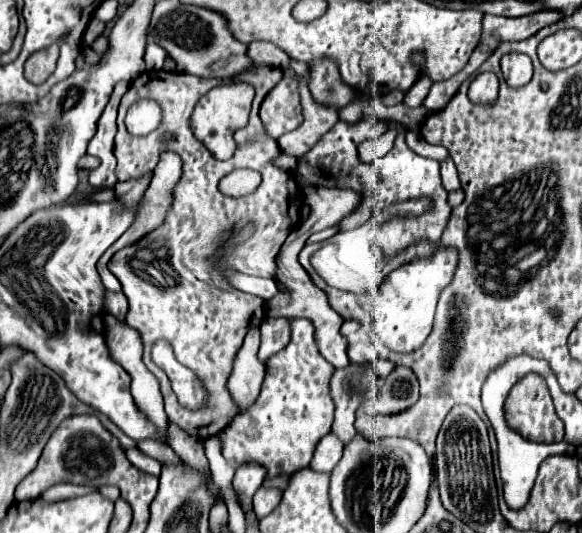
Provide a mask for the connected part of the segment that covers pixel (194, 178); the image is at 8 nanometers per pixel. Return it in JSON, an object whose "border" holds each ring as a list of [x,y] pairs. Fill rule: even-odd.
{"border":[[[253,65],[253,73],[241,73],[241,77],[231,77],[235,81],[251,83],[255,87],[255,99],[249,123],[237,129],[237,133],[233,133],[237,149],[227,161],[213,159],[213,155],[193,137],[193,131],[189,129],[189,119],[195,103],[211,87],[221,85],[221,79],[203,79],[163,69],[145,71],[131,83],[129,91],[123,95],[119,105],[119,131],[115,135],[113,153],[117,157],[117,177],[121,181],[137,179],[145,173],[151,173],[157,167],[163,151],[175,151],[183,161],[181,183],[177,183],[173,189],[173,203],[165,215],[165,223],[161,223],[161,227],[157,227],[151,233],[159,239],[159,247],[123,247],[111,257],[109,271],[123,285],[123,293],[129,301],[125,321],[143,337],[143,361],[149,367],[149,371],[159,379],[161,395],[165,399],[165,413],[175,415],[175,423],[193,437],[207,439],[207,433],[199,433],[201,427],[215,421],[215,433],[219,433],[237,415],[237,405],[233,405],[233,399],[229,397],[227,389],[229,369],[233,369],[233,357],[237,355],[237,349],[241,349],[247,331],[255,325],[259,327],[265,319],[265,301],[261,297],[233,289],[233,285],[227,283],[225,277],[211,267],[211,261],[205,255],[211,255],[215,245],[223,245],[231,249],[229,253],[223,253],[223,259],[229,265],[229,269],[247,275],[275,277],[275,257],[287,235],[301,221],[297,197],[303,195],[303,191],[287,171],[271,163],[281,153],[281,149],[277,141],[265,133],[265,127],[259,119],[261,101],[279,83],[281,77],[283,71],[271,65]],[[139,99],[153,99],[161,105],[163,111],[161,125],[145,137],[133,137],[123,127],[123,115],[127,113],[129,105]],[[167,131],[175,133],[175,141],[161,143],[159,137]],[[241,167],[261,173],[263,181],[257,187],[257,191],[249,197],[239,199],[221,195],[217,183],[227,173]],[[249,223],[255,227],[253,235],[247,241],[233,245],[233,237],[237,235],[237,231]],[[157,339],[167,339],[175,349],[177,361],[181,361],[185,367],[189,367],[203,379],[205,389],[211,393],[211,409],[189,411],[177,403],[169,377],[151,359],[151,347]]]}

